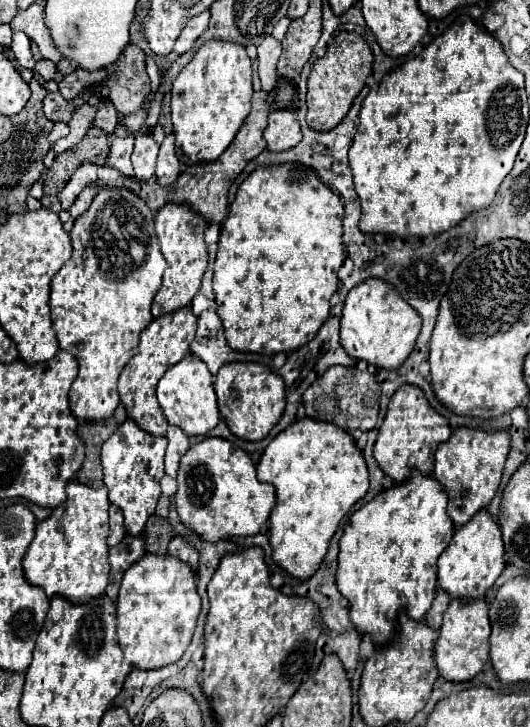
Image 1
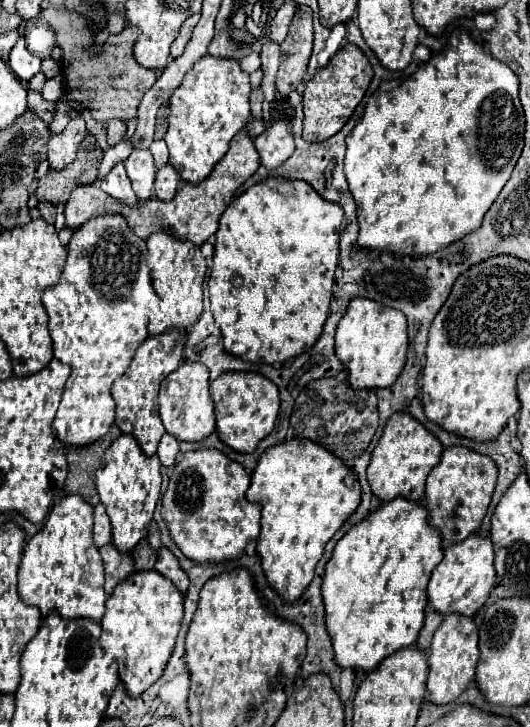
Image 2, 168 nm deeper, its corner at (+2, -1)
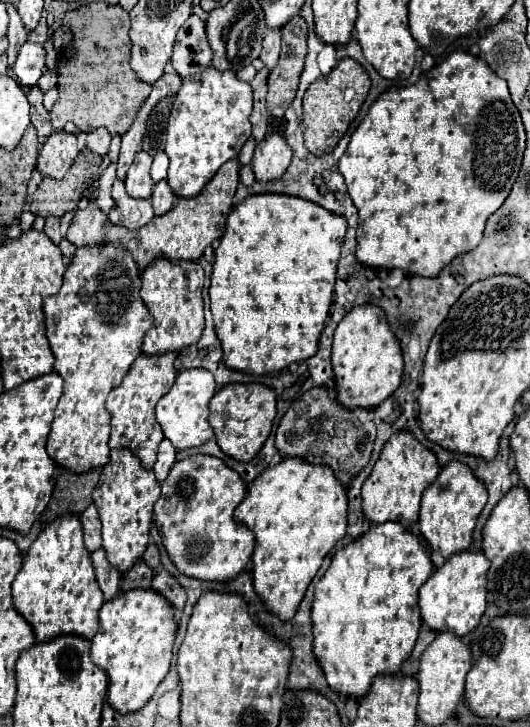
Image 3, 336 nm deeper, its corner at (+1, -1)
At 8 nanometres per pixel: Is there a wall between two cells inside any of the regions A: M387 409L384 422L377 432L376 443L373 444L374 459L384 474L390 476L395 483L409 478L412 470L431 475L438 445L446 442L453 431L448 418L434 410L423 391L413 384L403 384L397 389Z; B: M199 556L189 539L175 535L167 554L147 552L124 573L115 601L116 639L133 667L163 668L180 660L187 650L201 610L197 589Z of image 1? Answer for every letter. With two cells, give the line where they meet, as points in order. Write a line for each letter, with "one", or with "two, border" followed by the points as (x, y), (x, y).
A: one
B: two, border (167, 554), (185, 561), (196, 571)

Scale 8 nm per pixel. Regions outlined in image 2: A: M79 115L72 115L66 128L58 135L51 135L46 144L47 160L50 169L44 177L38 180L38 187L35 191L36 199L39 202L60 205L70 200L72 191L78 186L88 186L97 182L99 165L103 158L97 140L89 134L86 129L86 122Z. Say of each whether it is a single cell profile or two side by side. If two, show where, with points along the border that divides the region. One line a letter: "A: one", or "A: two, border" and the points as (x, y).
A: two, border (88, 133), (79, 145), (76, 156), (66, 166), (59, 170), (50, 169)

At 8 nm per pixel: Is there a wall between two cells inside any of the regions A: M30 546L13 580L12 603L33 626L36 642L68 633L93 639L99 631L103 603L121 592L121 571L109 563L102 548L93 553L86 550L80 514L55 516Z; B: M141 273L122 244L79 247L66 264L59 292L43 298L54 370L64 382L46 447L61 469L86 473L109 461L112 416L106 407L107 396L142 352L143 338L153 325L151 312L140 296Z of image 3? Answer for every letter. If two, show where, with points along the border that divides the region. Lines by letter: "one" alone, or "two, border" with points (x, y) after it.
A: two, border (91, 553), (89, 557), (92, 560), (93, 573), (97, 586), (105, 600)
B: one

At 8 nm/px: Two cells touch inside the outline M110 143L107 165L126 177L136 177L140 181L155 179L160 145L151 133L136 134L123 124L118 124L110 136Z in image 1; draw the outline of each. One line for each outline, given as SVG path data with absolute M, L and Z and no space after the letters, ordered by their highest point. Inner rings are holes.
M118 124L110 136L111 146L107 156L107 165L116 168L121 175L126 177L134 177L131 157L134 151L135 135L133 130L129 130L123 124Z
M137 133L135 135L134 151L131 161L134 177L140 181L155 179L155 169L160 145L151 133Z

